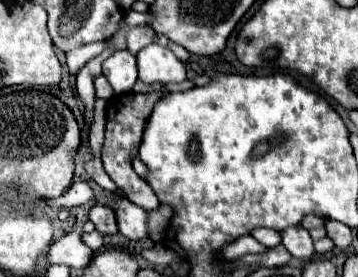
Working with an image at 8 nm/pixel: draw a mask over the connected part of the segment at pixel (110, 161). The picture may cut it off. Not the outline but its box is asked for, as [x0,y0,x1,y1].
[102,91,168,211]

